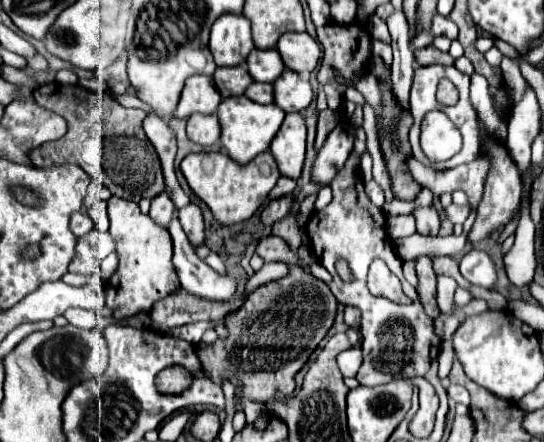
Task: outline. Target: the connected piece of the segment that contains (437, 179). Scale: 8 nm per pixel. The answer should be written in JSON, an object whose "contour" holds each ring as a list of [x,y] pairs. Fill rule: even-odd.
{"contour":[[[412,155],[408,157],[406,165],[408,165],[408,171],[412,173],[412,177],[422,187],[428,187],[436,195],[462,189],[468,195],[472,211],[478,209],[478,205],[482,201],[482,193],[484,193],[484,183],[486,183],[486,177],[490,171],[488,155],[482,155],[482,157],[478,157],[478,161],[470,161],[466,165],[458,165],[454,169],[446,169],[446,171],[434,171],[434,169],[422,165]]]}

